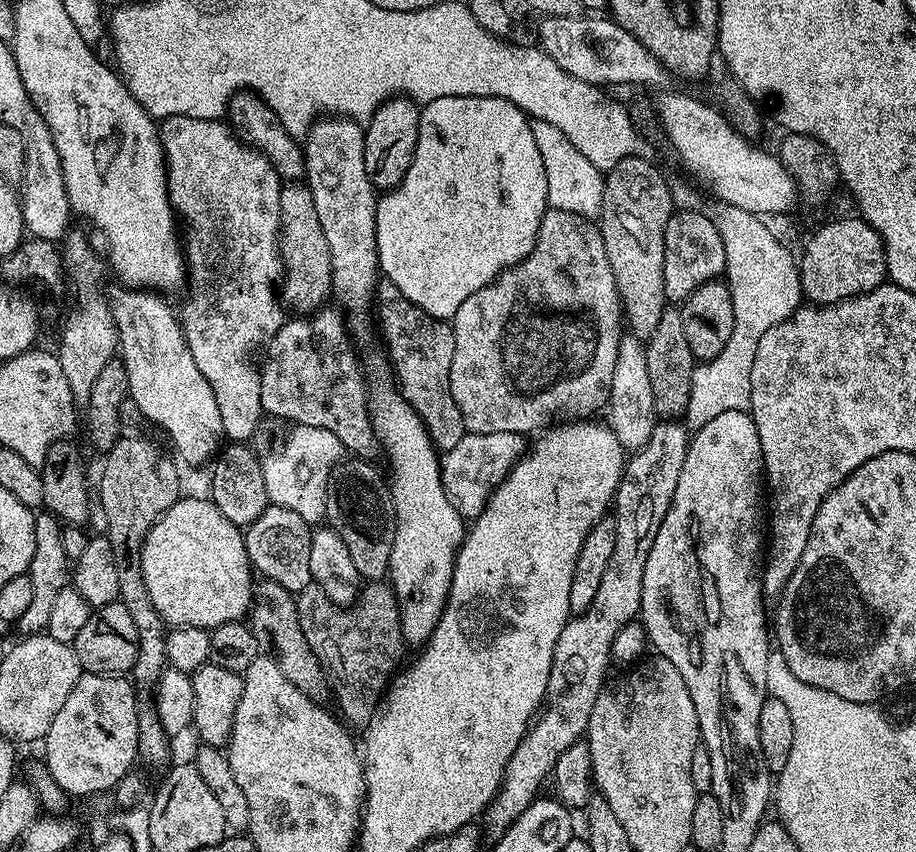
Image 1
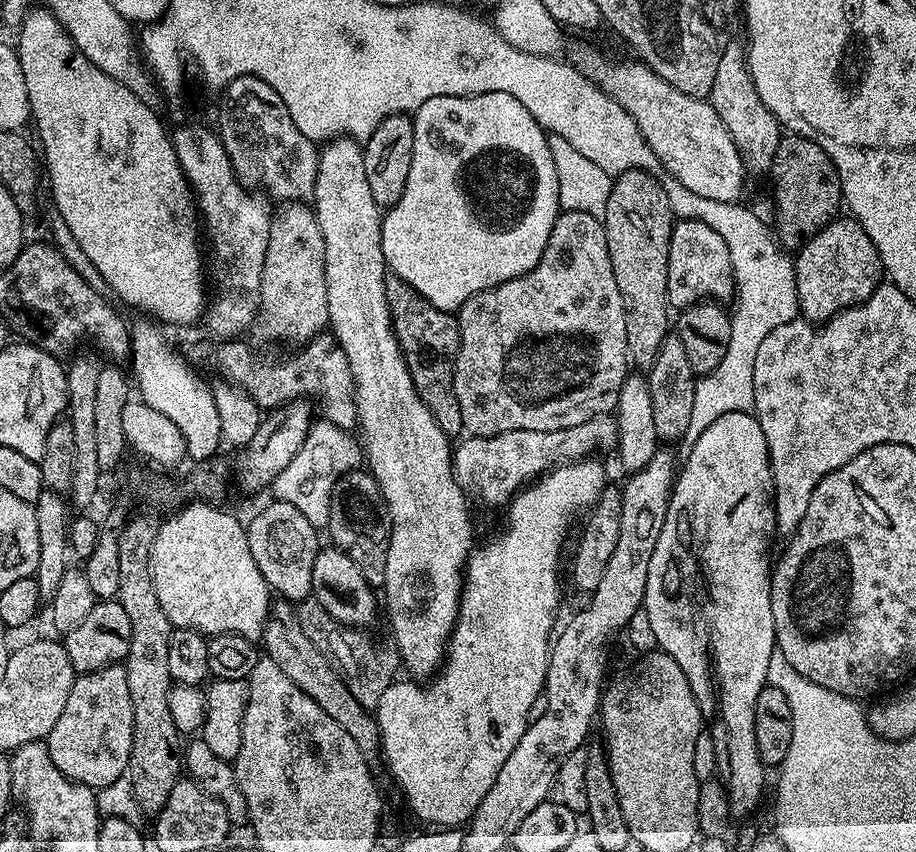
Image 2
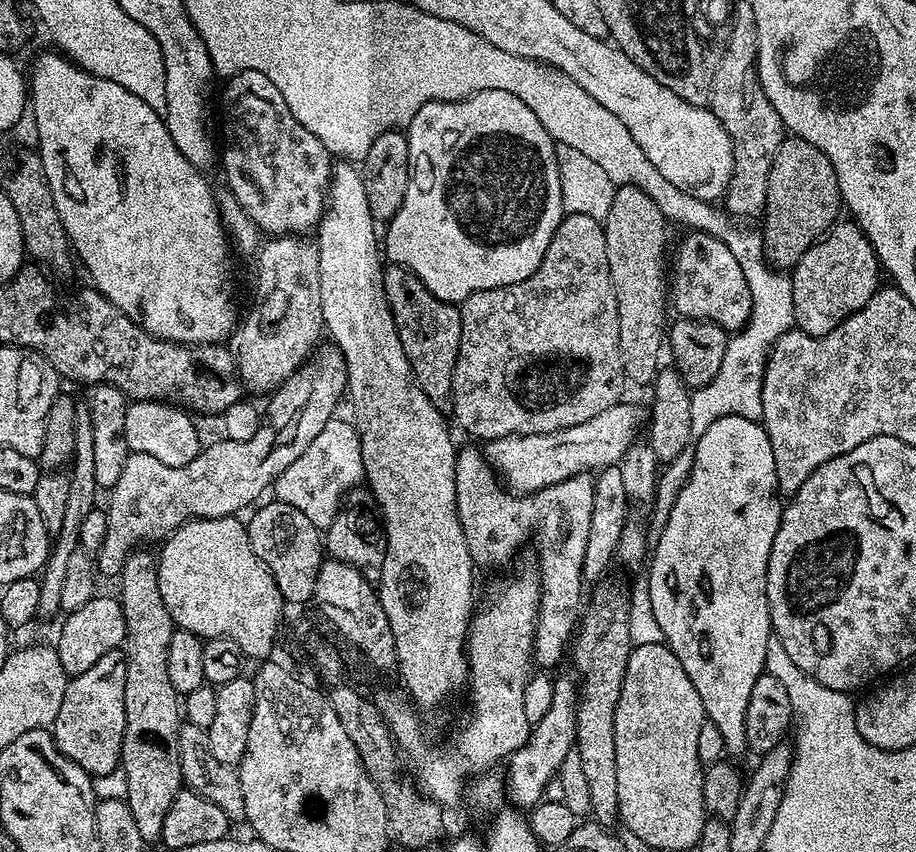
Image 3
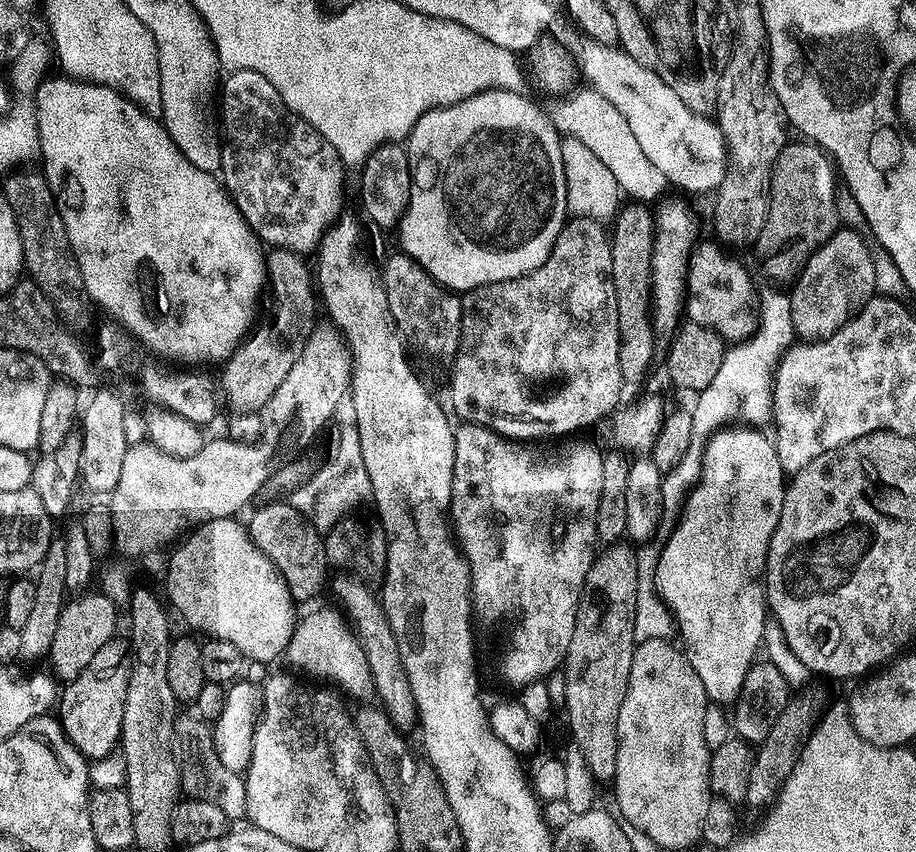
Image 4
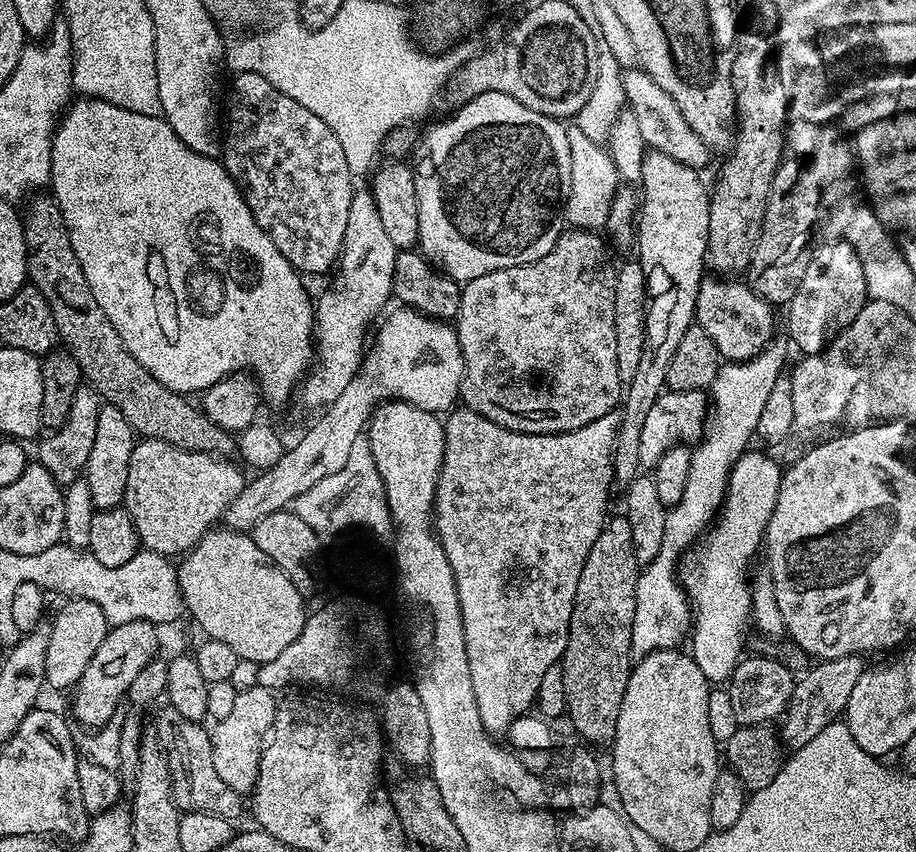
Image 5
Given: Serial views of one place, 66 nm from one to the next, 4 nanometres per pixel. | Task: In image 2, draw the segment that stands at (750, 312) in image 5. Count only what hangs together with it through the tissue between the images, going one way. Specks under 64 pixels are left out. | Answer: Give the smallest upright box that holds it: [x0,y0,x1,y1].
[666,220,736,310]

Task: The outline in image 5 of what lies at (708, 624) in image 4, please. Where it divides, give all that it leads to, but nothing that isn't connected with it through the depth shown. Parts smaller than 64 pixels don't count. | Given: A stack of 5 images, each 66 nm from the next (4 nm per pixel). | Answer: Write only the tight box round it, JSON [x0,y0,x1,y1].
[682,451,781,682]

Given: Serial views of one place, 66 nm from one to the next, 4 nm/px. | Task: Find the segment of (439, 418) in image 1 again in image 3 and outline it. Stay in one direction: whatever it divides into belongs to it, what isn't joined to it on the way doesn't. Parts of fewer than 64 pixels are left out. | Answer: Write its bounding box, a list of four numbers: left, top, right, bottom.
[384,263,462,414]

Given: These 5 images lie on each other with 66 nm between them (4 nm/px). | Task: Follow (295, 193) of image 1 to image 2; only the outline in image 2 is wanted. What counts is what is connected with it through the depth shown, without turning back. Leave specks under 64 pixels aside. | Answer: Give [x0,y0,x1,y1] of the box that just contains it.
[255,202,329,344]

